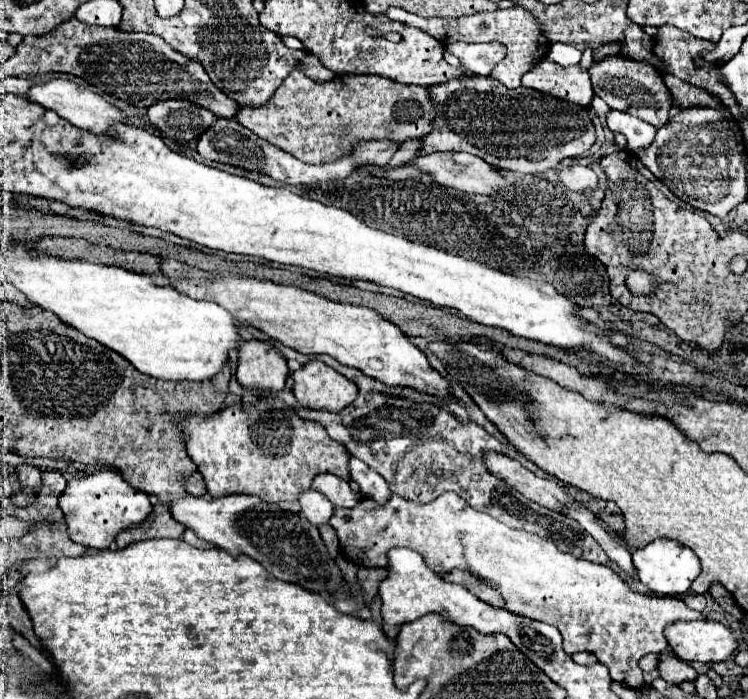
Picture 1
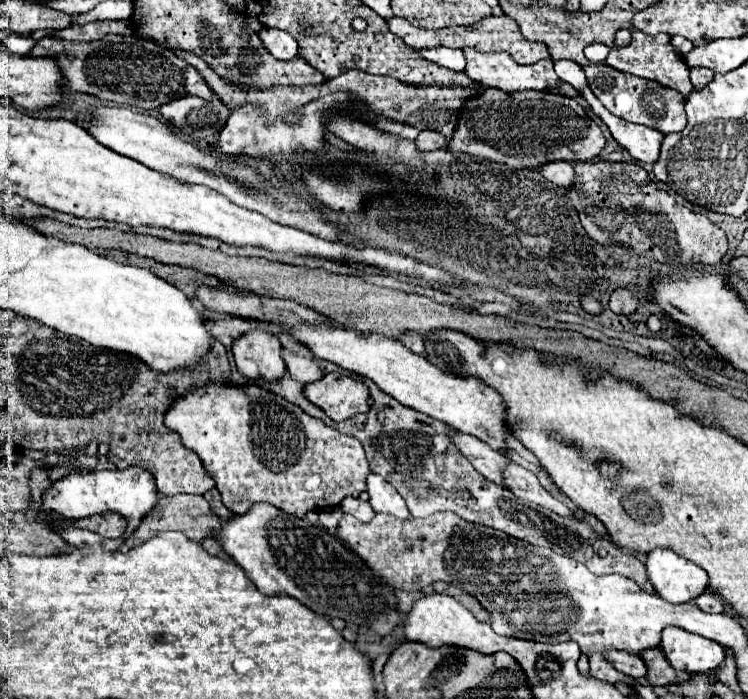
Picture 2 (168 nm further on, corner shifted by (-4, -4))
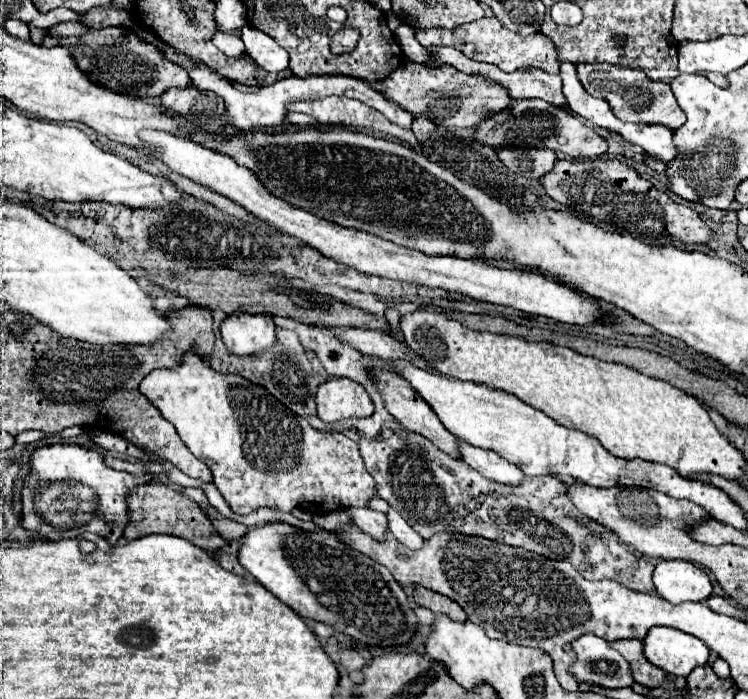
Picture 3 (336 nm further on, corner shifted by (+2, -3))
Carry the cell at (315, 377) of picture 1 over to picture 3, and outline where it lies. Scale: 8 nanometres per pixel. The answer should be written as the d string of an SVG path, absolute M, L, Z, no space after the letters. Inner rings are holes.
M331 378L319 386L317 414L323 422L337 422L343 418L367 418L375 412L365 388L349 378Z

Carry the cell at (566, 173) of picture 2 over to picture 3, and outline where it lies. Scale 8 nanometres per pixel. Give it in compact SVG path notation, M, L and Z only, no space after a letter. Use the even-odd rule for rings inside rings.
M497 148L497 158L511 172L539 180L543 174L551 172L557 154L547 148Z

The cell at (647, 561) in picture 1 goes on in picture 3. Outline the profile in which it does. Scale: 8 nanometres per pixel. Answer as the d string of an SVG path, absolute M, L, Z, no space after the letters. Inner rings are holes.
M661 560L653 572L655 590L671 604L681 602L703 602L713 594L707 572L683 560Z

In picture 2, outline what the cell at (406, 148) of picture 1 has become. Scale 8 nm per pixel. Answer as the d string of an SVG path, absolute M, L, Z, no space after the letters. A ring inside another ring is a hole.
M421 131L417 135L415 143L417 143L417 151L435 151L435 149L445 147L447 139L441 133L435 133L435 131Z

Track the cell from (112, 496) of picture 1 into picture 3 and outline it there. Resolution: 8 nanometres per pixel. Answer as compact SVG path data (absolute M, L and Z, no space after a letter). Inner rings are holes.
M51 444L51 446L39 446L33 454L31 454L31 468L29 474L25 478L25 488L21 490L21 500L23 500L23 520L21 526L25 530L37 532L41 534L45 540L61 540L61 536L65 538L73 538L73 532L53 532L53 528L49 528L49 524L41 524L41 520L37 520L37 516L33 516L33 500L29 500L29 496L33 496L33 488L37 488L37 484L49 484L49 480L77 480L81 484L89 484L99 500L101 500L101 516L95 516L91 520L91 524L87 524L83 530L95 532L103 538L107 538L109 544L115 544L121 536L123 530L127 526L127 494L131 488L143 484L147 478L151 478L149 474L145 478L137 478L133 474L127 472L119 472L113 468L107 468L103 456L97 450L89 450L85 446L79 444Z

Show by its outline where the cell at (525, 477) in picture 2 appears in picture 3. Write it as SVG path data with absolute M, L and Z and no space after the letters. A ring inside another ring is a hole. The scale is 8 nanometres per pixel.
M455 438L455 440L457 440L457 448L459 448L459 458L465 460L471 468L479 470L483 476L497 480L501 484L519 484L519 480L523 478L523 472L519 468L509 464L495 452L471 446L469 442L465 442L461 438Z

